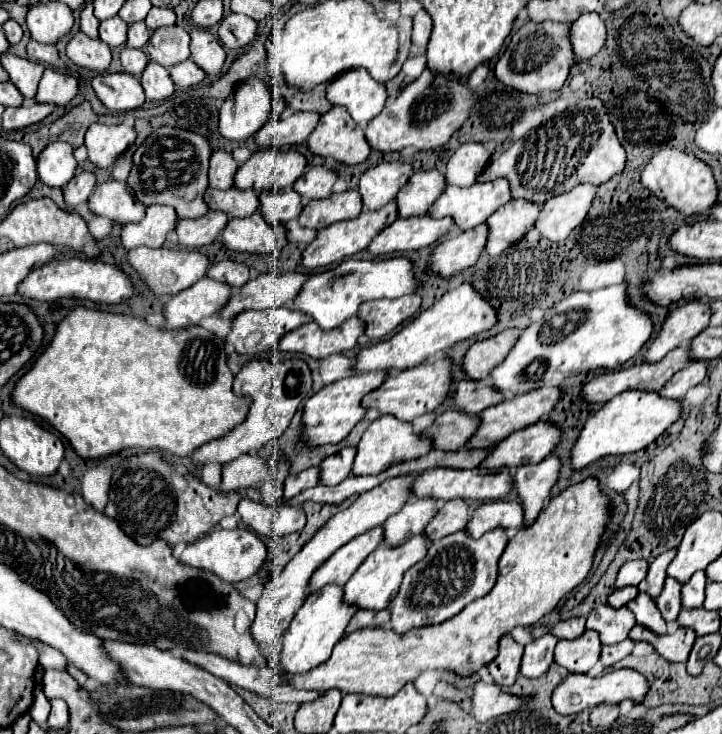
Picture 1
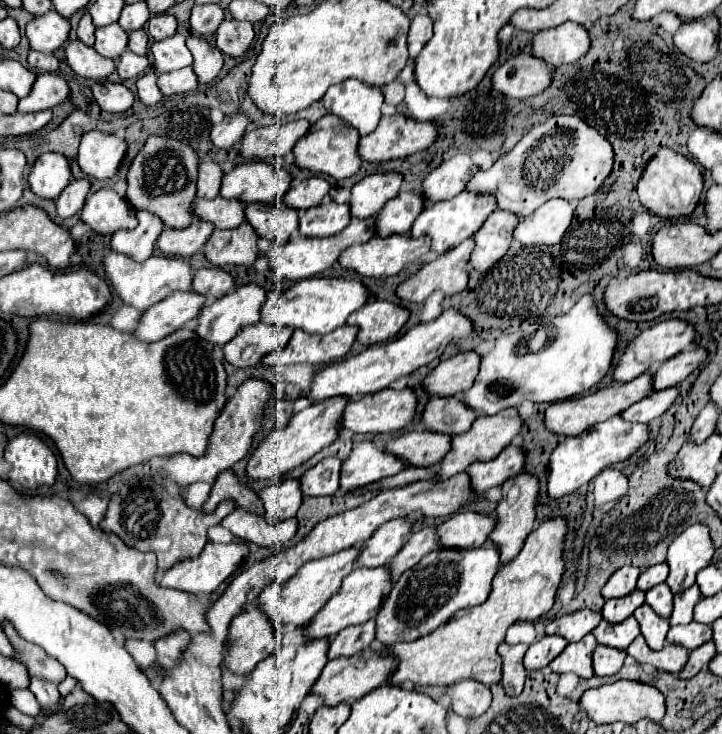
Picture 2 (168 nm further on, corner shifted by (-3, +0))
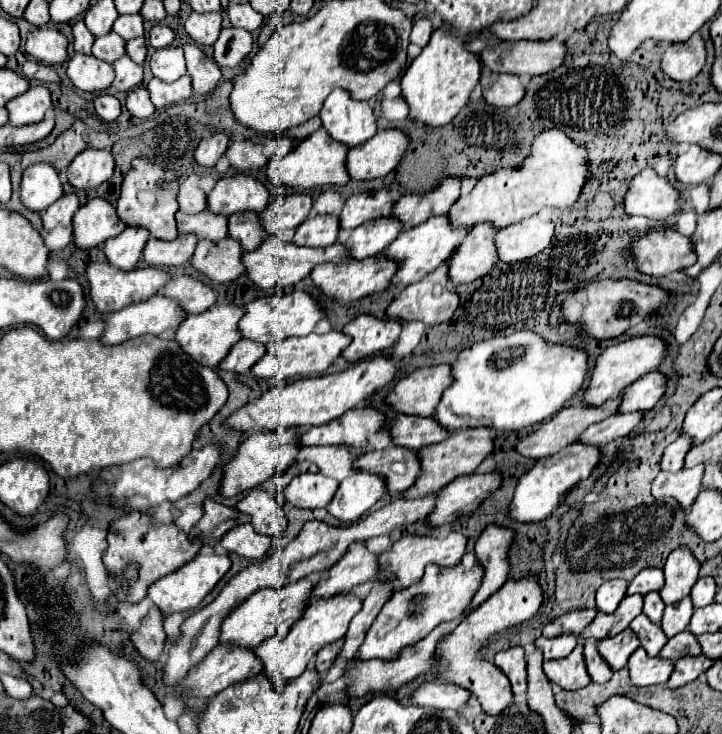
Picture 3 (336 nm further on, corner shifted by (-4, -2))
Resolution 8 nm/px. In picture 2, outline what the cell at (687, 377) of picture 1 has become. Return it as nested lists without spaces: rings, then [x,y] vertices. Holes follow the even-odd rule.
[[[671,386],[671,388],[665,388],[665,390],[657,390],[649,396],[645,396],[641,402],[633,404],[631,408],[627,408],[623,412],[623,418],[625,420],[635,420],[635,422],[651,422],[653,418],[665,414],[673,402],[677,400],[679,396],[679,388],[677,386]]]

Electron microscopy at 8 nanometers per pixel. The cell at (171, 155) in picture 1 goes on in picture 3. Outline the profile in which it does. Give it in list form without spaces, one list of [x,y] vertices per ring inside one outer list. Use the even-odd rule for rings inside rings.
[[[136,162],[136,166],[126,174],[126,178],[122,182],[122,194],[120,194],[118,204],[116,204],[118,218],[126,226],[142,226],[142,228],[146,228],[158,240],[172,240],[172,238],[176,238],[178,234],[176,234],[174,214],[178,210],[178,202],[176,202],[178,184],[180,184],[180,178],[176,178],[174,172],[164,170],[160,166],[152,166],[150,162]],[[142,192],[150,192],[156,202],[152,202],[152,204],[138,202],[138,196]]]

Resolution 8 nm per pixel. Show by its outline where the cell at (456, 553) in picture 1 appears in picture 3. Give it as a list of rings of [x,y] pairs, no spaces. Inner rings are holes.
[[[474,564],[474,568],[468,572],[464,572],[460,566],[428,566],[424,578],[416,582],[416,586],[400,590],[400,594],[392,594],[392,598],[384,604],[382,612],[368,630],[364,644],[358,648],[358,660],[396,660],[400,658],[404,648],[414,646],[416,642],[426,638],[438,624],[460,618],[460,614],[472,600],[472,594],[476,594],[482,576],[484,570],[480,570],[480,564]]]

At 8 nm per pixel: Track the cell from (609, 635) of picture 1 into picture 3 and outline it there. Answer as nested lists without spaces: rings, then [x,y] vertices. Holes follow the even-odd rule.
[[[622,630],[616,638],[604,638],[604,642],[598,642],[598,652],[606,660],[606,664],[616,672],[626,666],[630,654],[640,646],[636,634],[632,630]]]

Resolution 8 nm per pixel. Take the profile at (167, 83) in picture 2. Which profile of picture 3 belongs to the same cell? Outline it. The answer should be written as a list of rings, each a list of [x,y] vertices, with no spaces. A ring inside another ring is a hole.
[[[188,76],[172,82],[172,84],[166,84],[166,82],[160,82],[158,78],[152,78],[146,88],[150,92],[152,104],[158,110],[168,108],[172,104],[180,104],[180,102],[188,100],[190,94],[192,94],[192,86],[190,86],[190,78]]]

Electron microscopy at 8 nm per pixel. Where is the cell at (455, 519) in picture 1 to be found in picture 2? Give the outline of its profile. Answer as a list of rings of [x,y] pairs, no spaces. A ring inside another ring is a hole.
[[[427,526],[415,534],[411,534],[409,542],[401,548],[401,552],[395,556],[393,564],[391,564],[391,578],[393,582],[399,578],[401,572],[405,572],[407,568],[413,568],[427,552],[435,550],[439,542],[439,534],[435,526]]]

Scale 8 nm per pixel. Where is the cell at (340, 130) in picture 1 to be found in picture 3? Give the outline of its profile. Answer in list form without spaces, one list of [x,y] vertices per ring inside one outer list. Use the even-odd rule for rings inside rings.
[[[324,128],[314,132],[310,138],[302,140],[296,148],[292,148],[282,160],[272,156],[266,166],[266,176],[274,186],[288,186],[288,188],[302,188],[312,190],[316,186],[342,186],[350,178],[344,174],[344,154],[348,146],[340,146],[340,142],[332,142],[324,134]]]

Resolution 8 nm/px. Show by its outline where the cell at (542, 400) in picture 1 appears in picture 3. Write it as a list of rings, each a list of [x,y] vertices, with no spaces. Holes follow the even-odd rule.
[[[458,430],[456,434],[450,434],[446,440],[426,446],[418,452],[418,460],[420,460],[420,476],[414,482],[414,486],[410,486],[406,492],[402,492],[402,498],[424,498],[428,494],[440,492],[448,482],[452,482],[458,476],[466,476],[472,474],[480,462],[492,452],[492,430]]]

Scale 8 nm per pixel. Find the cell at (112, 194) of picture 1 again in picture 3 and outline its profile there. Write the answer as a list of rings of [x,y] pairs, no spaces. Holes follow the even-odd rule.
[[[94,198],[74,214],[74,246],[90,250],[104,244],[108,238],[118,236],[124,230],[124,222],[116,216],[116,210],[104,198]]]

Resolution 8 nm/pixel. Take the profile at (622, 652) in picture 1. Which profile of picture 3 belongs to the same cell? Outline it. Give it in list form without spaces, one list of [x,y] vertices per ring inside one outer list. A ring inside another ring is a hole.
[[[582,642],[584,648],[584,662],[586,662],[586,670],[592,678],[592,682],[596,684],[604,684],[608,682],[608,678],[614,674],[608,664],[604,662],[604,658],[598,654],[596,650],[596,642]]]

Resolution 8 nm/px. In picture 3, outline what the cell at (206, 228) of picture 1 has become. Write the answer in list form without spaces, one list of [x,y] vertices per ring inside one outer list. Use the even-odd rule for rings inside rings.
[[[180,234],[170,242],[150,238],[144,246],[142,256],[150,266],[182,266],[192,258],[194,248],[196,248],[194,234]]]

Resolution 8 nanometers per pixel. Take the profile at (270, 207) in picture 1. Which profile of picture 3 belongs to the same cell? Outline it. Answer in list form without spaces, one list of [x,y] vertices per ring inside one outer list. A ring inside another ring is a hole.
[[[232,214],[228,216],[228,236],[238,240],[244,252],[256,250],[260,242],[266,238],[264,230],[260,230],[258,214]]]

